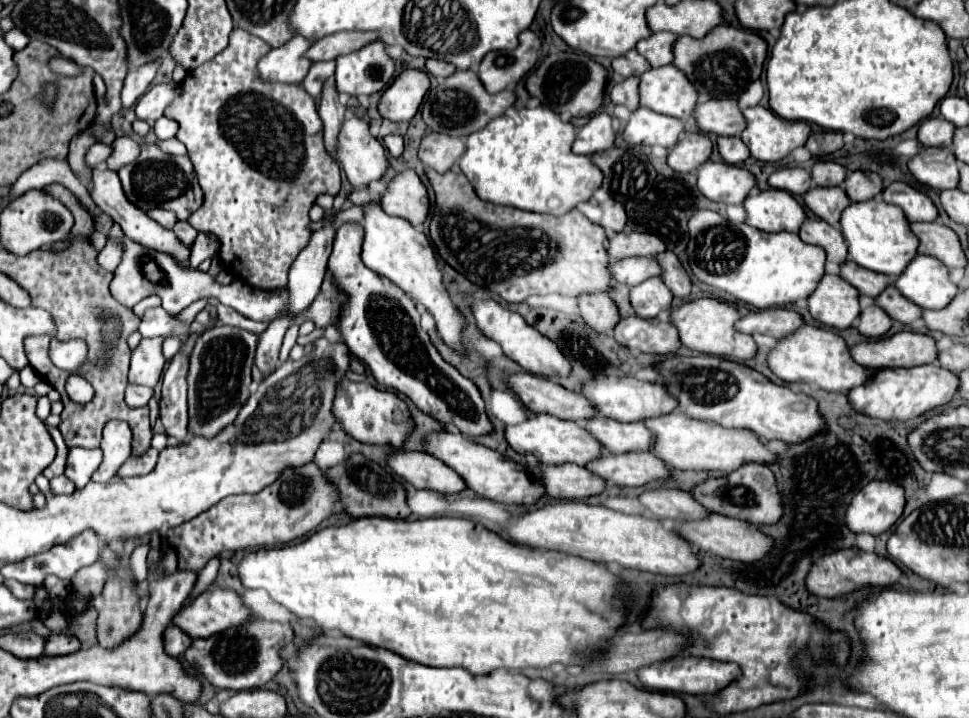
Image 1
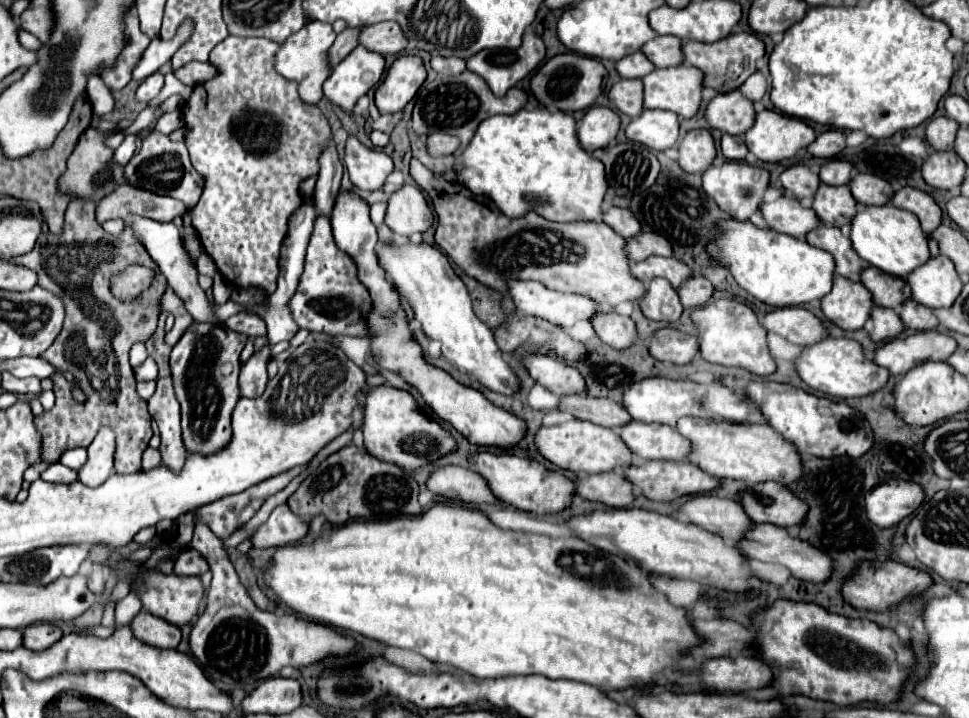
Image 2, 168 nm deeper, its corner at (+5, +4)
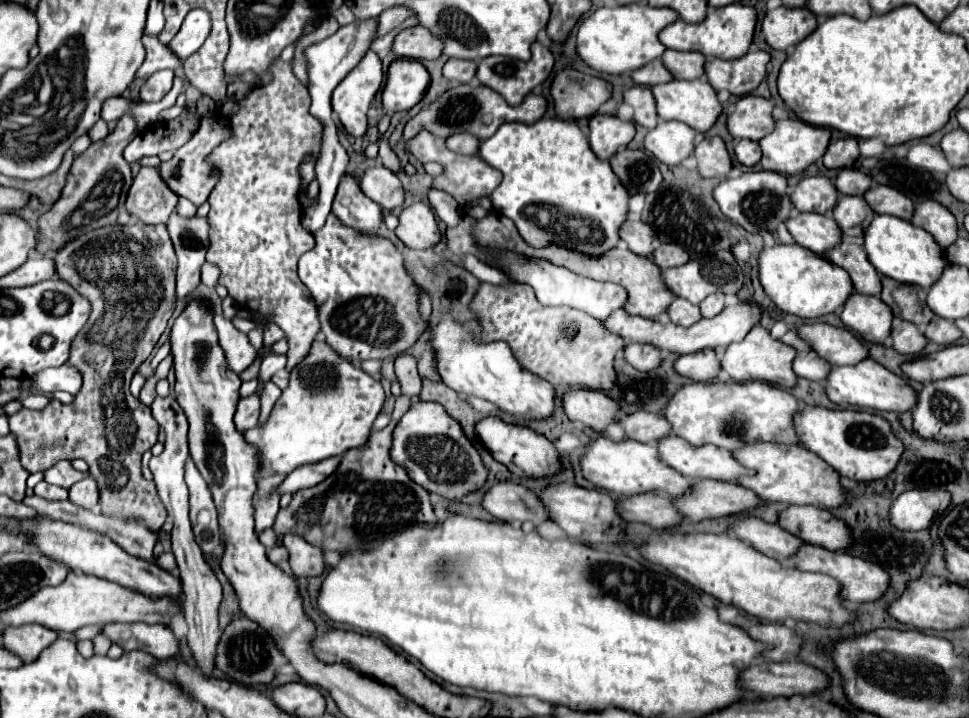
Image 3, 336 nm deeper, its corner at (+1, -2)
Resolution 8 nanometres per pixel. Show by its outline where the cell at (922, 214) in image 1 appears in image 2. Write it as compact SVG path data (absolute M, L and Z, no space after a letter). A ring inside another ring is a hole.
M906 186L892 198L892 202L894 202L894 206L916 214L920 224L922 224L922 230L926 234L930 234L932 230L936 230L942 224L940 206L934 202L934 198L930 194L926 194L922 190Z

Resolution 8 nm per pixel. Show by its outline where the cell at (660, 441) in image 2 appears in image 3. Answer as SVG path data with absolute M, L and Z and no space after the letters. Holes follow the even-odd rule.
M668 434L656 442L660 460L678 470L688 480L726 480L732 482L744 474L744 468L732 460L730 452L716 446L692 446L674 434Z

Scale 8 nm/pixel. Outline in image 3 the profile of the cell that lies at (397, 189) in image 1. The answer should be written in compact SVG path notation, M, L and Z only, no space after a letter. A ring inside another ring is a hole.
M416 200L408 208L404 208L400 212L398 220L400 220L400 224L394 232L408 248L424 250L424 248L438 244L442 238L432 208L420 200Z

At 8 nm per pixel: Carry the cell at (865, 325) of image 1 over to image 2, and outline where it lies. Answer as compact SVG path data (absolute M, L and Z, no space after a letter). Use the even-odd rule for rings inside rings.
M874 306L872 308L872 324L874 324L874 330L870 332L870 338L874 342L886 342L886 340L898 338L904 332L904 324L902 324L900 316L890 308Z

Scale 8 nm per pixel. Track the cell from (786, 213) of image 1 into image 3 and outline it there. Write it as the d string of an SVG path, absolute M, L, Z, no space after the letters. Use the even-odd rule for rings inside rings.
M798 212L790 216L786 222L788 232L794 236L796 244L816 252L824 254L832 244L840 244L842 232L836 228L836 222L832 216L826 214L816 214L816 212Z

